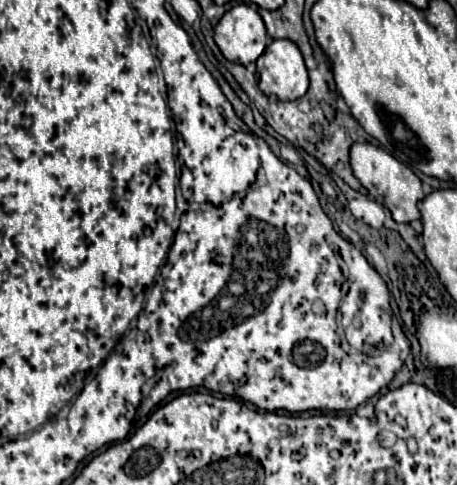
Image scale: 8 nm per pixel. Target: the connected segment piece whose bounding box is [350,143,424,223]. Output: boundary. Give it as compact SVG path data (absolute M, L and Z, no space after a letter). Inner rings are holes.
M352 143L350 147L350 167L354 177L362 183L362 187L368 189L370 197L382 203L386 209L390 209L392 219L398 223L410 223L414 219L420 219L420 211L416 203L424 199L422 183L420 179L396 157L392 157L382 147L376 147L372 143Z

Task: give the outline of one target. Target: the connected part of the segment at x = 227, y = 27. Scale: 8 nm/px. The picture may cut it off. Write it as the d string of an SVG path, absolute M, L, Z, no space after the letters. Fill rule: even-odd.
M240 3L224 13L214 29L214 41L228 61L248 65L262 55L270 37L258 11Z

